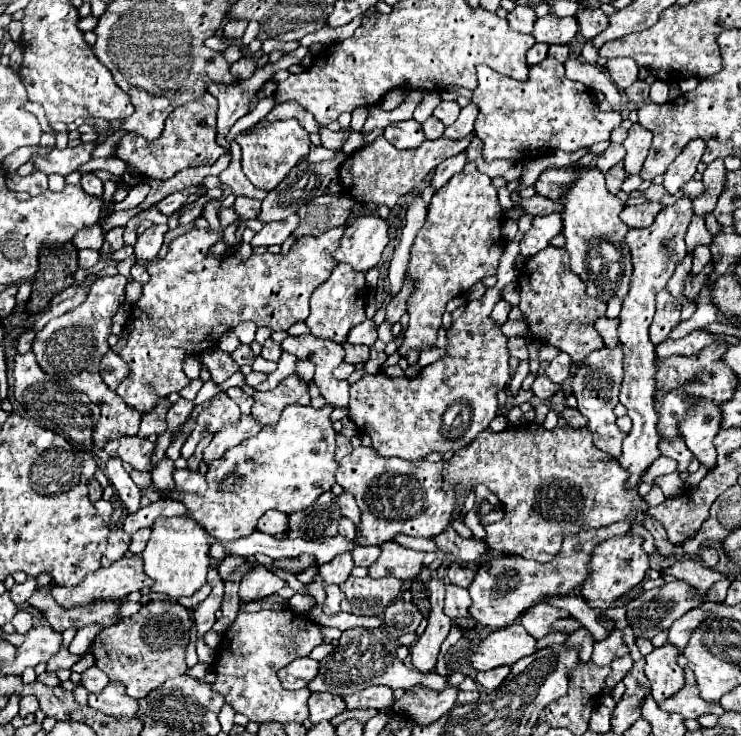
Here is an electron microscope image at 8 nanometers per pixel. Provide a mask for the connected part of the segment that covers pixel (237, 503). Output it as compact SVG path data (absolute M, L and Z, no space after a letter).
M300 404L286 406L276 426L264 426L254 438L234 446L208 466L208 490L204 496L180 494L176 488L170 494L160 490L158 494L184 502L190 516L200 522L206 532L222 540L250 534L258 518L270 508L286 514L310 508L310 504L336 482L336 432L330 422L330 412L332 406L328 404L320 410Z

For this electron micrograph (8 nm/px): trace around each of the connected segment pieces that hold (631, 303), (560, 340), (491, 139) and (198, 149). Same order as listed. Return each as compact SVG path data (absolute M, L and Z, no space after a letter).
M684 194L676 204L672 204L672 210L666 212L664 208L652 226L648 228L630 228L624 242L630 248L632 254L632 280L630 280L630 292L624 298L622 312L620 312L620 324L618 324L618 338L622 342L624 350L624 382L620 390L620 402L628 408L628 416L632 418L632 428L628 436L622 442L622 466L630 472L630 486L638 488L640 476L644 470L660 456L658 450L658 434L656 434L656 410L654 410L654 390L656 390L656 354L654 344L650 342L648 328L654 316L654 298L660 290L664 290L666 282L672 278L676 266L686 258L686 244L684 236L690 226L690 220L694 216L692 200Z
M548 246L546 250L530 256L518 276L522 296L518 306L524 314L524 322L536 338L570 354L574 364L582 364L592 350L604 348L594 322L606 314L606 304L586 294L586 284L572 274L568 260L566 250L556 246Z
M554 58L530 66L528 80L524 82L502 76L484 64L476 70L478 88L472 94L472 102L480 112L474 122L474 134L484 142L482 156L486 162L496 158L524 162L538 158L548 150L576 152L584 146L608 140L610 132L622 122L618 112L600 112L588 88L566 78L564 66Z
M204 94L198 100L178 106L166 118L166 128L156 140L146 140L144 136L130 132L120 140L116 154L126 164L134 164L134 172L138 176L154 180L168 180L184 168L212 166L220 156L228 154L228 148L222 148L216 142L216 112L218 112L218 100L212 94Z

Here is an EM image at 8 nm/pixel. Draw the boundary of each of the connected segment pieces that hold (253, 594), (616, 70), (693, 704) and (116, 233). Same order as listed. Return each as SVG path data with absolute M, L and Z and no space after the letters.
M258 566L258 570L252 570L250 574L246 574L246 578L242 578L242 582L240 582L240 600L244 604L244 602L252 602L256 598L276 594L284 584L286 582L282 578L268 572L266 568Z
M614 58L614 60L608 60L606 70L608 70L610 78L614 80L614 84L620 90L630 88L638 80L638 64L634 62L634 58Z
M684 686L680 692L676 692L672 698L662 700L662 710L666 712L678 712L684 718L700 718L704 714L716 714L722 716L724 710L720 704L710 704L700 698L696 686Z
M112 228L110 232L106 232L106 238L104 238L104 246L100 250L100 254L112 254L116 250L120 250L124 246L124 240L122 240L122 234L124 234L124 228Z

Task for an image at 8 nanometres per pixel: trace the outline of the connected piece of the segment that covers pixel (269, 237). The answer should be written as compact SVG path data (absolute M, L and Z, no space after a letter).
M298 214L282 220L282 222L268 222L264 224L264 228L260 232L256 232L256 236L252 238L252 248L256 246L270 246L270 244L282 244L298 226L300 218Z

